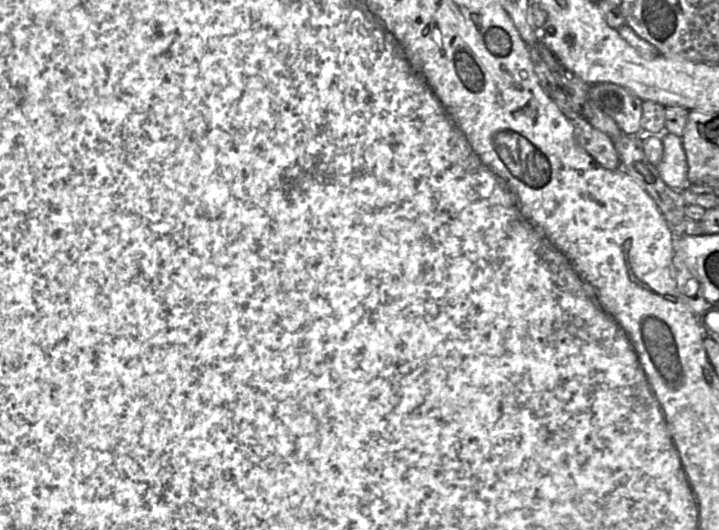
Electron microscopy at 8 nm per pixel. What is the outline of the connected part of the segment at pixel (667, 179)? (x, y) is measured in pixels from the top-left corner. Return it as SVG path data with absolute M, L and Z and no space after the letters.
M665 131L661 134L663 158L657 170L667 186L683 191L691 185L688 182L688 165L681 137Z

